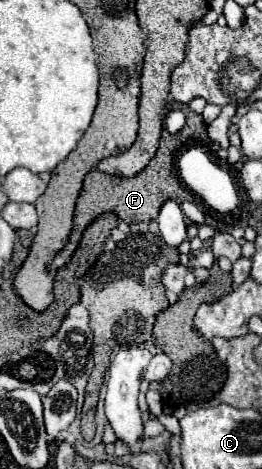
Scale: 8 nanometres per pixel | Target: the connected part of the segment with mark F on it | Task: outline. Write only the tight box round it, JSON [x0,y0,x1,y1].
[51,103,207,271]

